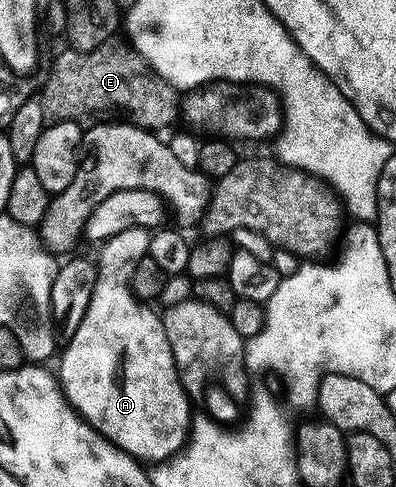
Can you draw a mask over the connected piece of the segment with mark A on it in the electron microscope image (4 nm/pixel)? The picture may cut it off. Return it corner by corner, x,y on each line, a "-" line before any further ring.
131,228
109,238
100,247
101,255
95,258
97,279
91,304
83,316
83,324
79,324
75,336
64,347
59,381
73,409
108,442
114,442
120,450
126,450
132,458
142,463
155,464
172,458
184,447
191,425
191,398
177,375
175,356
171,356
171,344
167,344
167,332
161,323
161,314
153,311
149,307
152,305
146,304
133,293
133,273
139,260
149,253
149,236
148,230

